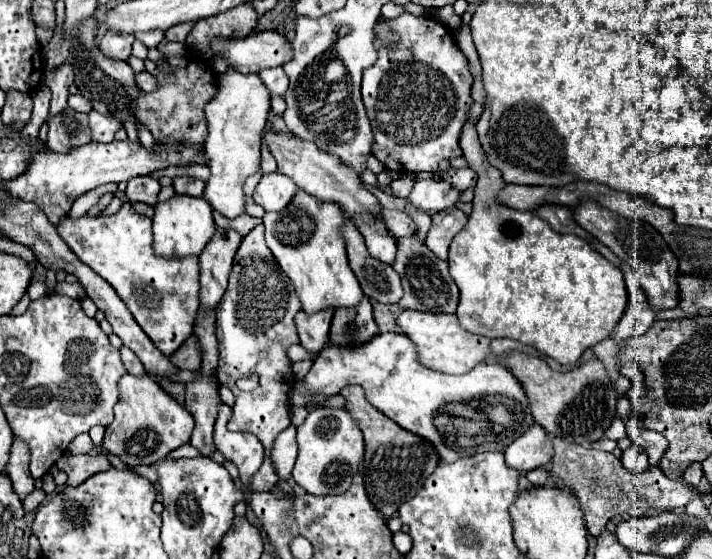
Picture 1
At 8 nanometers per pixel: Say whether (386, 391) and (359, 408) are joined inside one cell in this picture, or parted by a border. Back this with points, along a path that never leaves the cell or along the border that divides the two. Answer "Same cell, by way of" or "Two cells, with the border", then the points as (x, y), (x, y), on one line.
Two cells, with the border (339, 394), (343, 388), (350, 385), (359, 385), (363, 387), (365, 398), (369, 401), (369, 404), (378, 408), (379, 412), (393, 420)

